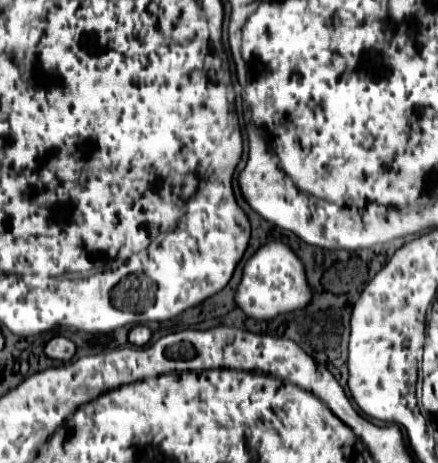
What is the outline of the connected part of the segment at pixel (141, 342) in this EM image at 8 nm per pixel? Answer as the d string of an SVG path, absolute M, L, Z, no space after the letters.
M136 325L136 327L132 327L130 329L130 333L128 333L128 341L132 343L132 345L136 345L136 347L144 347L148 341L150 341L150 329L148 327L144 327L144 325Z

